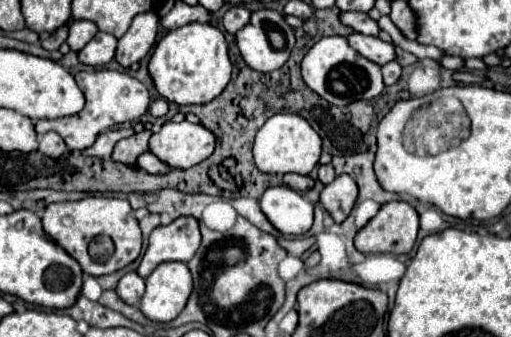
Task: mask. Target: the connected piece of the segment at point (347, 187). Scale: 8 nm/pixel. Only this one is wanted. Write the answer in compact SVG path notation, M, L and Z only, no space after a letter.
M349 174L337 176L321 192L321 204L331 214L331 218L341 224L357 200L357 184Z

